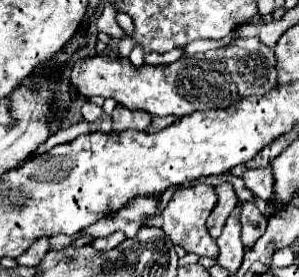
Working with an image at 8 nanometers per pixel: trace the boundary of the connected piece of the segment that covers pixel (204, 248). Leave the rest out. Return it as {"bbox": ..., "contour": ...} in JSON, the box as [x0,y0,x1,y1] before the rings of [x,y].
{"bbox":[162,185,218,259],"contour":[[[194,185],[194,187],[178,189],[174,193],[172,201],[168,203],[168,207],[162,211],[164,233],[174,241],[174,245],[182,245],[188,253],[196,253],[200,257],[206,255],[206,257],[216,259],[218,245],[216,245],[216,241],[212,241],[212,237],[208,235],[208,229],[206,229],[206,219],[212,213],[216,201],[218,201],[218,195],[216,195],[214,187],[210,187],[210,185]]]}

